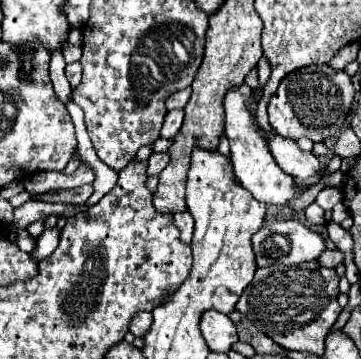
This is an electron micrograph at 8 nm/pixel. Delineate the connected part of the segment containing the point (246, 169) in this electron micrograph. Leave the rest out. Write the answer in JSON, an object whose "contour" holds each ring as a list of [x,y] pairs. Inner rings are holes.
{"contour":[[[247,85],[237,87],[235,91],[229,91],[227,99],[225,99],[225,135],[229,139],[231,145],[231,163],[235,169],[235,175],[239,179],[239,183],[261,203],[265,205],[279,205],[279,207],[289,207],[295,213],[305,211],[317,197],[317,193],[325,187],[341,187],[345,175],[341,171],[335,171],[331,175],[327,175],[325,179],[321,177],[317,183],[309,185],[309,187],[297,187],[295,181],[279,171],[275,159],[271,159],[271,153],[267,151],[267,145],[263,143],[261,135],[257,133],[257,125],[253,123],[245,103],[247,103],[247,95],[251,95],[251,89]]]}

